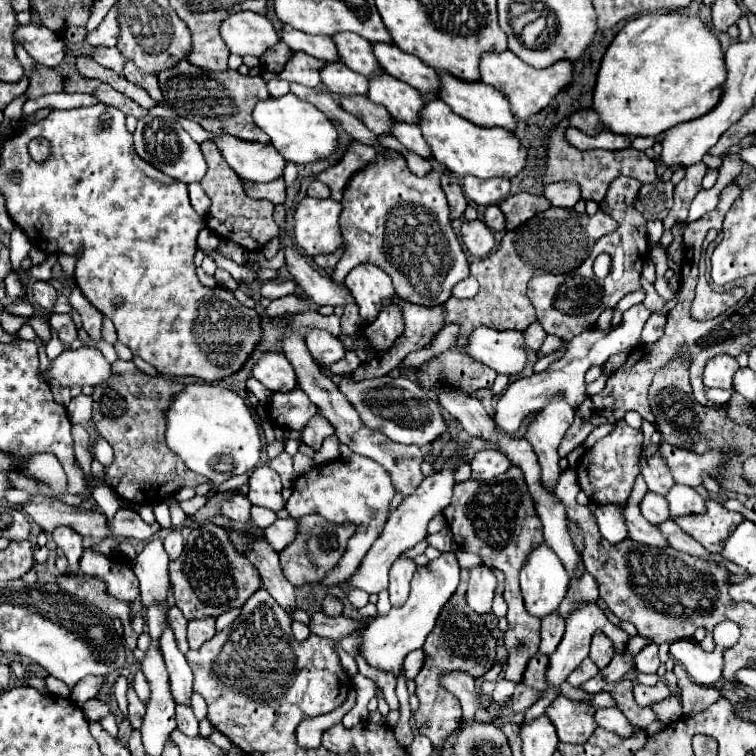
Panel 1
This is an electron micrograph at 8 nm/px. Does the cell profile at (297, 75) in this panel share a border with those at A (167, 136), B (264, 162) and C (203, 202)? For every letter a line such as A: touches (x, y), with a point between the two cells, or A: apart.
A: apart
B: apart
C: apart

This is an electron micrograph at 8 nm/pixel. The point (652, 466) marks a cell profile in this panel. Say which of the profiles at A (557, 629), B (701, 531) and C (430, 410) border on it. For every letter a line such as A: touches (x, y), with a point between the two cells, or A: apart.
A: apart
B: apart
C: apart

